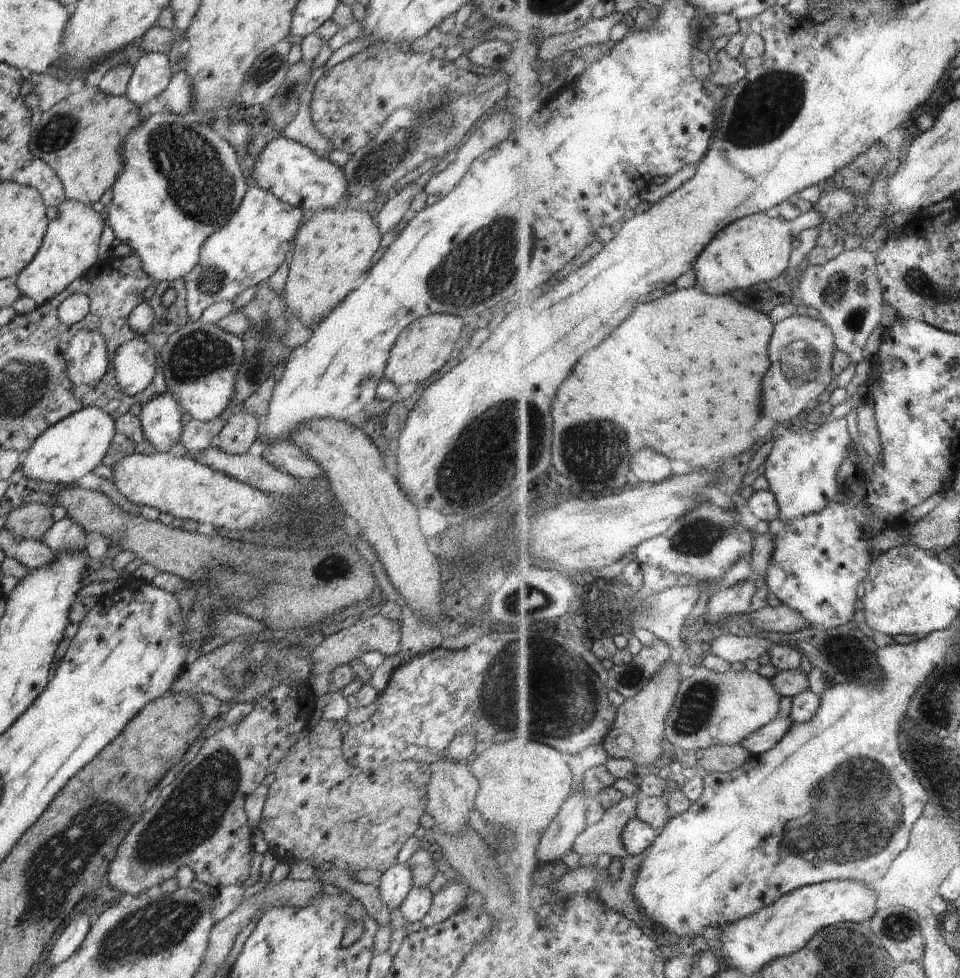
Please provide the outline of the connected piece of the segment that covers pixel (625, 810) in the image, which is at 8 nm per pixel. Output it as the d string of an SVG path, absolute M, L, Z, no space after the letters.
M642 792L632 798L625 798L620 805L614 806L605 812L603 819L596 825L589 827L577 841L574 850L579 852L583 859L592 860L599 854L609 855L614 859L628 858L629 851L626 849L623 837L632 820L639 817L639 807L642 802Z

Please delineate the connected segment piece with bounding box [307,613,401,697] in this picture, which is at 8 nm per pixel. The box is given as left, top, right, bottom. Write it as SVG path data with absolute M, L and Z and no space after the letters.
M379 613L372 616L364 615L354 626L326 637L309 656L309 660L311 661L311 676L307 680L307 683L311 687L313 695L320 697L329 692L331 675L336 668L339 668L341 665L347 665L350 660L355 660L369 650L375 650L380 655L386 657L394 656L399 650L400 642L401 629L399 624L385 618Z

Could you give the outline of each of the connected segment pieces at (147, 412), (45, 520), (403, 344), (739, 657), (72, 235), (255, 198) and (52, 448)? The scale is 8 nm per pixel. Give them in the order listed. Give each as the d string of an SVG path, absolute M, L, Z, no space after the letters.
M165 392L160 397L152 398L142 407L138 416L147 442L155 449L155 453L170 453L181 442L181 435L185 428L182 427L182 409L174 397Z
M29 503L8 514L5 527L12 535L41 541L43 535L55 524L46 504Z
M430 314L412 322L404 328L390 350L384 372L385 380L394 383L398 388L405 384L424 383L455 356L455 346L462 334L464 322L468 321L446 314Z
M726 633L712 646L711 653L731 664L741 662L745 665L750 660L758 660L764 654L768 655L774 646L776 644L767 637L742 637Z
M65 199L58 208L58 215L49 222L42 247L36 257L14 278L23 296L32 298L36 305L69 290L69 285L84 276L99 260L98 248L106 221L90 205Z
M256 185L248 189L240 207L228 224L222 229L218 229L204 242L199 264L183 279L189 321L198 321L203 311L214 303L227 300L234 301L246 288L268 280L286 260L290 246L292 246L292 240L296 237L304 216L303 208L295 208L290 204L281 202L276 196Z
M87 407L41 433L31 445L26 460L20 466L24 476L31 480L45 481L54 486L77 484L78 480L101 465L116 436L112 416L100 408Z

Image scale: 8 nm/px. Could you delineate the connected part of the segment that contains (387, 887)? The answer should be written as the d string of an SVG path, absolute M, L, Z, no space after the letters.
M395 863L378 880L378 888L384 904L390 910L399 908L412 890L412 874L406 863Z

